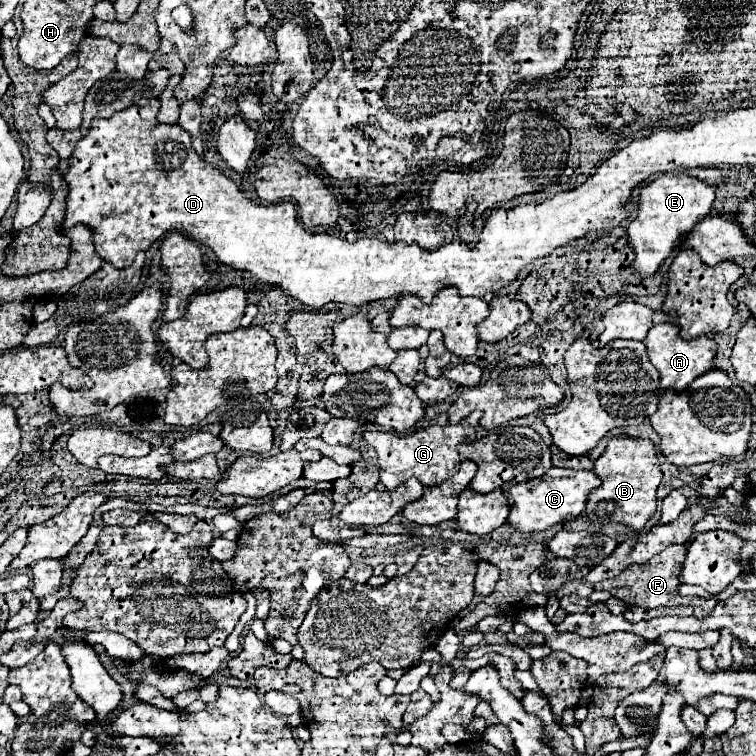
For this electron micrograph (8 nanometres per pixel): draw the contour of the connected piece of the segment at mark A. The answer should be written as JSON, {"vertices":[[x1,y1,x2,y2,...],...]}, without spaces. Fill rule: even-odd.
{"vertices":[[657,324,649,330,645,338,647,354,651,364,657,368,661,374,661,386,663,388,673,388,673,390,685,390,695,378,705,374,707,370,713,368,713,358,717,354,717,342,707,336,699,336,693,340,683,340,679,336,679,326,677,324]]}

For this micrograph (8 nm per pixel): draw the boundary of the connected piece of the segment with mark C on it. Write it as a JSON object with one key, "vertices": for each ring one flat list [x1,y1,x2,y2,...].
{"vertices":[[549,468,549,472,541,478,527,482,507,482,501,490,511,502,511,512,507,522,519,532,537,532,547,530,557,522,567,522,577,518,583,508,587,494,593,488,599,488,601,480,593,474,593,470,567,470,567,468]]}

